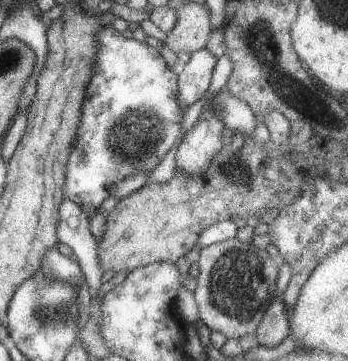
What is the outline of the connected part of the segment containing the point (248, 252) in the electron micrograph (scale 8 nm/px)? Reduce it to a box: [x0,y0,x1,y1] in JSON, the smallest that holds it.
[192,236,278,338]

